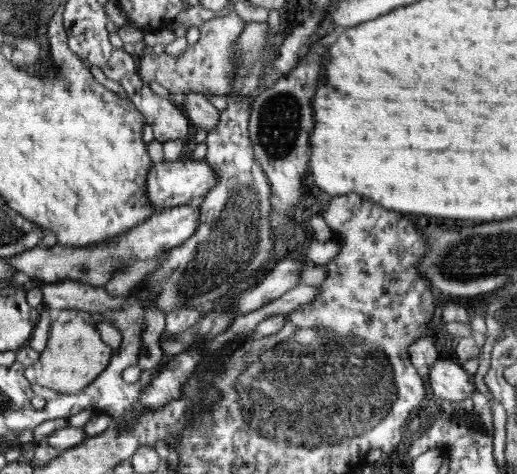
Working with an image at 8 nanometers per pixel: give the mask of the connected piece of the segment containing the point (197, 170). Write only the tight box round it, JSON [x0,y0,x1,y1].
[149,159,219,211]

